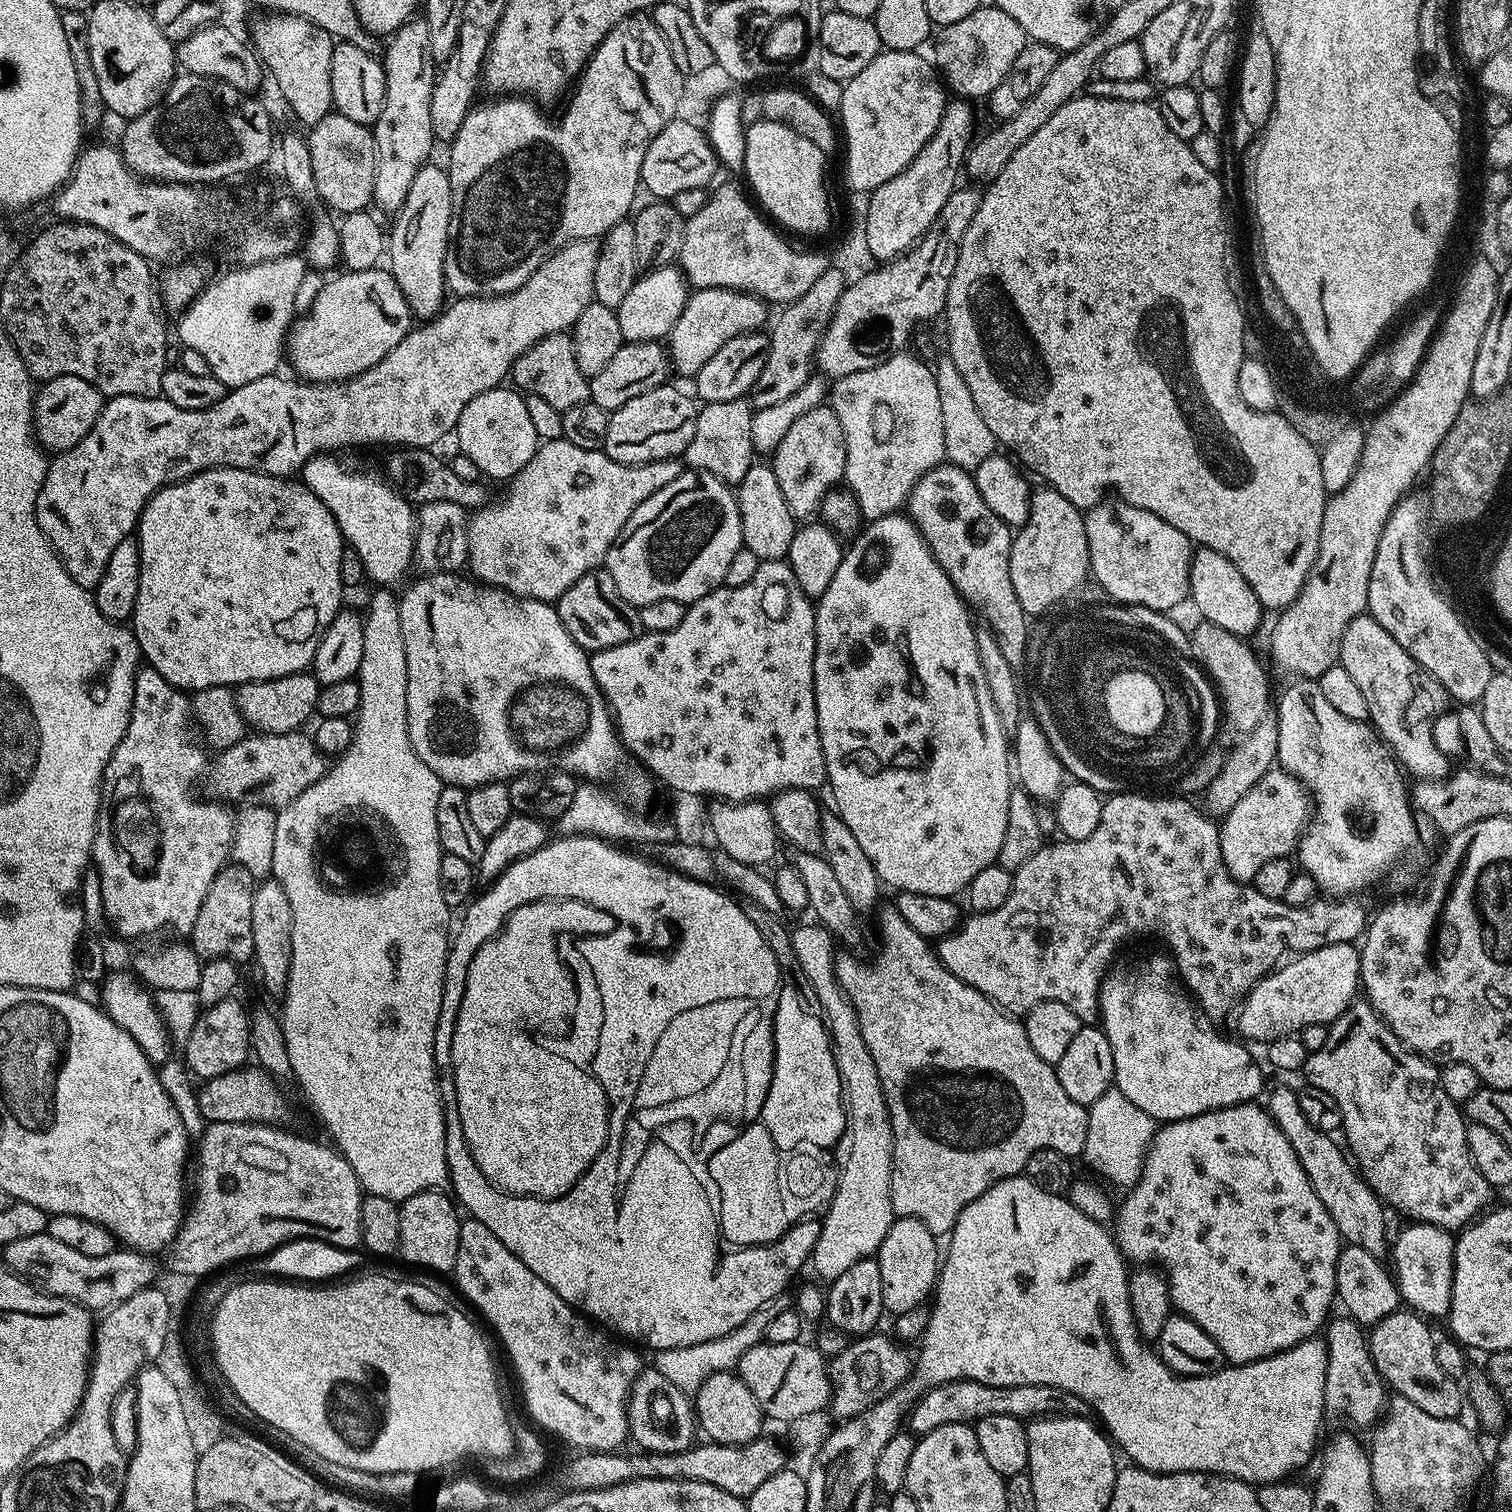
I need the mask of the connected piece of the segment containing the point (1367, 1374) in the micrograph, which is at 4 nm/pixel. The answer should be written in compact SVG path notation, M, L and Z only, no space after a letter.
M1347 1314L1329 1319L1326 1324L1326 1386L1324 1387L1324 1411L1329 1417L1341 1416L1356 1428L1371 1429L1381 1419L1386 1408L1386 1385L1372 1361L1365 1329Z

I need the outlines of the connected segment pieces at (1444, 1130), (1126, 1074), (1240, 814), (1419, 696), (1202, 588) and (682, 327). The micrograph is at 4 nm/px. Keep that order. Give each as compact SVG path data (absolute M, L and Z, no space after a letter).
M1357 999L1337 1020L1328 1025L1326 1042L1322 1045L1322 1050L1309 1055L1306 1065L1307 1072L1307 1083L1311 1087L1326 1090L1326 1094L1331 1094L1334 1102L1338 1102L1338 1110L1342 1110L1342 1122L1344 1123L1342 1136L1348 1139L1349 1150L1347 1149L1347 1151L1350 1153L1360 1175L1364 1177L1364 1181L1372 1187L1372 1191L1380 1197L1381 1201L1391 1211L1393 1208L1394 1211L1409 1216L1407 1219L1412 1222L1437 1224L1440 1228L1460 1230L1469 1222L1477 1219L1493 1203L1493 1201L1491 1202L1492 1195L1494 1195L1493 1186L1490 1182L1486 1182L1486 1178L1482 1178L1482 1174L1478 1174L1478 1170L1472 1165L1472 1159L1468 1153L1468 1147L1466 1146L1468 1124L1466 1123L1465 1113L1462 1111L1461 1105L1456 1104L1450 1098L1450 1094L1446 1094L1446 1090L1442 1090L1440 1068L1433 1064L1431 1060L1427 1060L1424 1056L1420 1056L1417 1052L1407 1048L1398 1038L1398 1034L1394 1034L1384 1019L1373 1010L1367 999Z
M1163 955L1154 956L1139 966L1115 967L1100 986L1100 1024L1114 1054L1115 1087L1159 1123L1255 1101L1264 1086L1264 1076L1248 1046L1218 1034L1217 1025L1180 983L1175 961Z
M1273 766L1266 774L1262 774L1262 778L1258 778L1258 782L1254 786L1250 786L1250 790L1246 794L1242 794L1242 798L1238 798L1238 802L1229 812L1223 813L1219 830L1222 842L1222 862L1226 862L1226 870L1230 870L1234 879L1250 882L1254 878L1254 874L1258 874L1258 869L1266 862L1270 862L1270 858L1288 856L1290 852L1288 847L1291 844L1293 847L1294 844L1294 840L1288 837L1288 828L1297 828L1297 830L1307 828L1313 808L1314 804L1310 799L1308 789L1283 768Z
M1370 614L1356 616L1350 626L1346 626L1346 634L1342 634L1338 662L1354 677L1354 682L1358 682L1368 703L1368 717L1372 727L1388 745L1392 755L1402 765L1403 771L1413 772L1420 780L1442 780L1449 775L1449 757L1442 750L1438 750L1432 733L1432 721L1445 711L1447 704L1444 703L1449 703L1450 700L1442 685L1426 669L1416 664L1414 658L1410 658L1410 654L1406 654L1406 650L1402 650L1402 646L1398 646L1393 636L1386 634L1386 630L1382 630L1380 623Z
M1197 547L1192 554L1190 566L1190 604L1201 612L1203 619L1214 626L1222 626L1222 630L1230 630L1230 634L1241 638L1251 637L1251 632L1266 616L1266 609L1258 602L1258 594L1250 590L1250 582L1242 578L1242 570L1230 562L1222 554L1209 548Z
M729 288L695 289L689 295L678 322L674 322L672 331L666 337L666 351L670 357L671 367L675 371L677 368L688 378L695 378L702 366L706 366L706 362L710 362L710 358L714 358L714 354L718 354L718 350L722 350L726 342L730 342L730 338L743 332L763 329L763 324L769 323L768 311L770 308L765 301L748 292Z

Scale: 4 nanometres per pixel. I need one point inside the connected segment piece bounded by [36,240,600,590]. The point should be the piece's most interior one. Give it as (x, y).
(93, 495)

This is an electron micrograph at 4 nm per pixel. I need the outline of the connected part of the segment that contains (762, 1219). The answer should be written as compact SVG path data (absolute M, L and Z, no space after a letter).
M761 1122L749 1123L738 1136L709 1155L708 1173L724 1196L724 1228L736 1242L768 1240L784 1228L784 1210L776 1185L781 1179L780 1151Z

